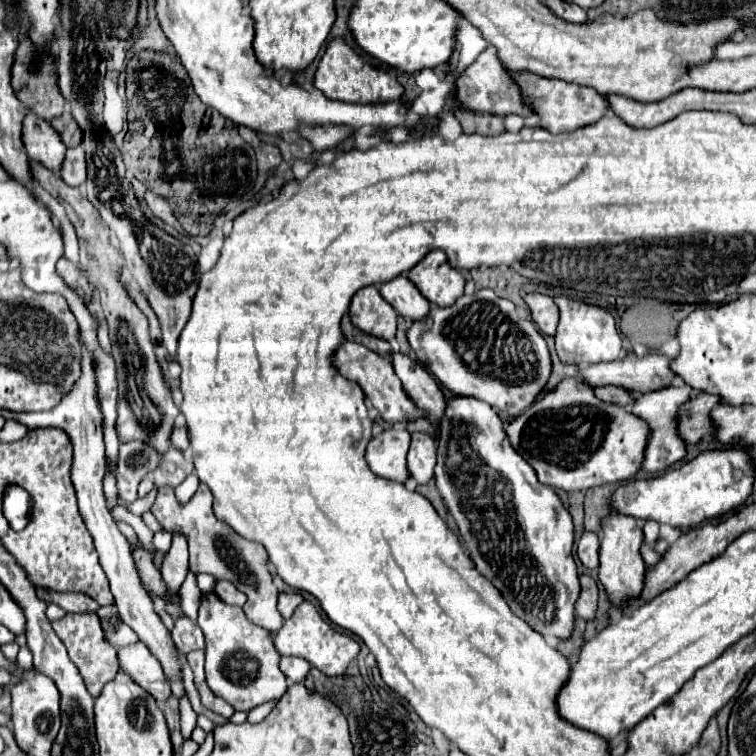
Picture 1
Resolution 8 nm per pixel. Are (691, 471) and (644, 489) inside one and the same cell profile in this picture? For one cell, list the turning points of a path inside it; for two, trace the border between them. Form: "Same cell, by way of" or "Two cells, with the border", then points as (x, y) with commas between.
Same cell, by way of (670, 485)

